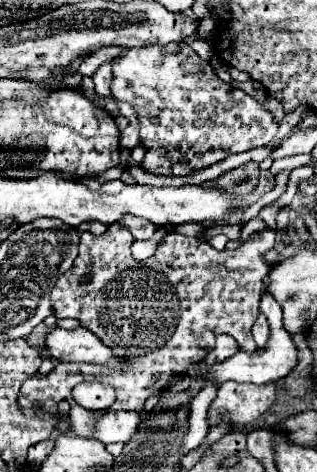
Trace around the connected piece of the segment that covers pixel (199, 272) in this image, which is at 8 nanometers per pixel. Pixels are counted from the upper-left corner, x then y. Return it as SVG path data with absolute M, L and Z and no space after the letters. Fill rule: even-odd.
M117 223L117 225L111 225L101 237L95 237L95 235L91 235L91 233L85 231L85 233L81 235L81 241L79 241L79 255L77 255L77 259L73 261L71 271L63 273L63 275L57 279L57 285L55 285L53 291L51 291L51 305L53 305L55 317L57 317L57 319L65 319L65 317L77 319L77 321L81 323L81 327L89 329L89 331L91 331L93 335L97 335L107 347L111 347L111 351L113 351L115 357L123 359L123 367L89 365L89 363L63 363L63 365L55 365L55 369L53 369L51 373L43 375L43 381L41 381L41 375L33 375L31 379L27 379L27 381L21 385L21 391L19 391L19 397L17 397L17 405L19 405L19 409L21 409L23 413L27 413L27 409L33 405L33 401L41 401L41 403L43 403L43 409L37 409L37 413L39 413L41 417L45 417L45 415L55 415L55 413L57 413L57 403L59 403L61 399L67 399L67 401L71 403L71 411L69 411L69 429L75 431L75 435L79 435L79 437L95 439L95 421L97 421L99 417L95 417L95 411L87 411L87 409L83 409L81 405L77 405L75 399L71 397L71 391L73 391L73 387L75 387L77 383L87 381L87 379L97 379L97 381L109 383L109 385L113 385L113 387L117 389L117 401L109 407L109 411L111 411L111 409L113 409L113 411L115 411L115 409L141 411L141 409L143 409L143 403L145 403L151 395L157 395L157 385L159 385L161 381L169 381L169 379L173 379L175 375L187 375L187 371L189 371L191 365L195 365L195 363L199 363L199 361L203 361L203 359L207 357L207 353L215 347L215 337L217 337L217 333L227 333L227 335L231 335L231 337L237 341L237 347L243 349L243 351L255 351L255 349L257 349L257 345L255 345L255 341L253 341L253 335L251 335L251 327L253 327L253 323L255 323L255 319L257 319L257 315L259 315L259 301L261 301L261 293L265 291L265 277L267 277L267 273L269 273L269 265L263 261L261 255L263 255L267 249L273 249L273 245L275 245L275 231L263 229L259 239L247 239L247 241L241 243L235 251L217 251L217 249L213 249L207 241L201 241L199 237L185 237L185 235L179 235L179 233L171 233L163 243L159 243L155 255L149 257L149 259L145 259L145 261L135 261L135 259L133 259L133 255L131 255L131 245L133 245L133 243L134 238L133 235L131 235L131 231L129 231L127 227L123 227L123 225L119 225L119 223ZM83 275L91 275L91 283L81 285L79 279L81 279Z

